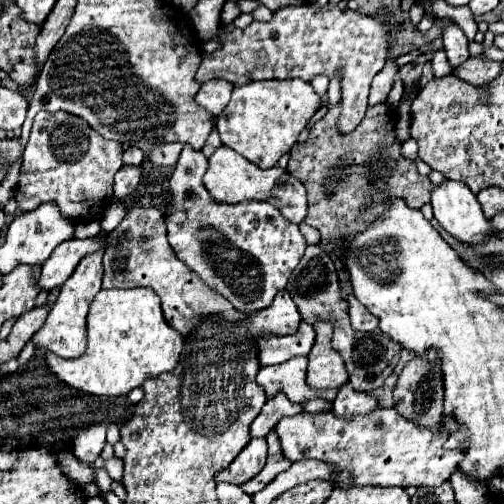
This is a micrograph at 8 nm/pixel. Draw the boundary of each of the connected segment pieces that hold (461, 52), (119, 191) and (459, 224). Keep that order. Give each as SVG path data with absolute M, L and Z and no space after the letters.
M447 25L443 29L443 43L447 59L453 69L469 59L469 39L457 25Z
M121 167L115 175L115 185L113 185L113 193L119 201L123 201L129 193L135 191L135 187L139 185L141 179L141 167Z
M445 181L443 185L435 187L433 193L431 193L431 205L433 205L433 213L435 213L435 219L439 221L439 225L451 237L455 237L461 243L469 243L469 245L483 243L483 239L487 239L487 237L491 237L495 233L491 223L489 223L489 219L483 215L483 209L481 209L477 197L463 183Z

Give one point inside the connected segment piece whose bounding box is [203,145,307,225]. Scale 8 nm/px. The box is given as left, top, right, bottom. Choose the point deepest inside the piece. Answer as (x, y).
(230, 178)

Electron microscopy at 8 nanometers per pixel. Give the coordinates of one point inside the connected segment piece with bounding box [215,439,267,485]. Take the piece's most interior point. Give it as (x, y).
(251, 460)

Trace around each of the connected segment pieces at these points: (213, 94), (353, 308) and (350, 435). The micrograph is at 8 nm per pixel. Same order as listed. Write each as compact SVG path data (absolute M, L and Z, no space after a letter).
M211 79L201 85L201 91L197 93L195 101L203 109L207 109L211 115L217 117L225 109L225 105L229 103L231 91L233 91L233 83L223 81L223 79Z
M351 299L349 301L349 317L351 317L351 327L355 331L363 331L363 333L375 331L377 329L377 323L379 323L375 319L375 315L371 315L367 311L367 307L363 307L357 299Z
M377 407L371 413L351 419L335 417L333 413L299 413L277 423L283 453L289 461L317 459L333 467L331 483L335 487L365 487L365 485L399 485L399 487L439 487L457 469L461 451L447 451L443 443L447 431L455 427L455 419L447 419L445 431L423 431L415 423L407 423L395 409Z

